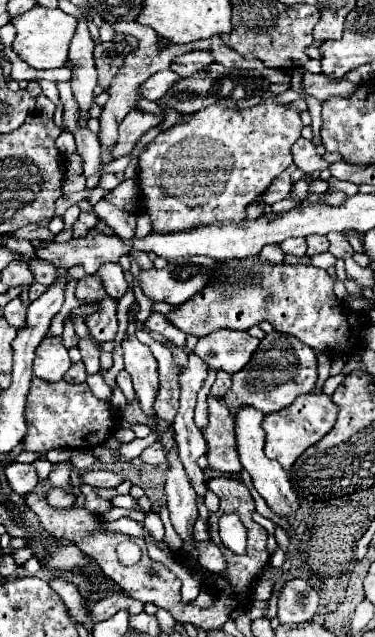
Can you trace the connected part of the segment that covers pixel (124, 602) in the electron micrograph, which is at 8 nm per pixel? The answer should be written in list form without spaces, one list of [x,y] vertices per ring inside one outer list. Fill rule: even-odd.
[[[118,591],[118,593],[108,593],[106,599],[102,599],[100,603],[96,603],[96,605],[90,609],[90,617],[92,617],[94,621],[106,621],[106,619],[110,619],[114,613],[118,613],[120,609],[128,611],[130,615],[138,615],[138,613],[142,613],[144,603],[140,603],[140,601],[124,595],[122,591]]]

